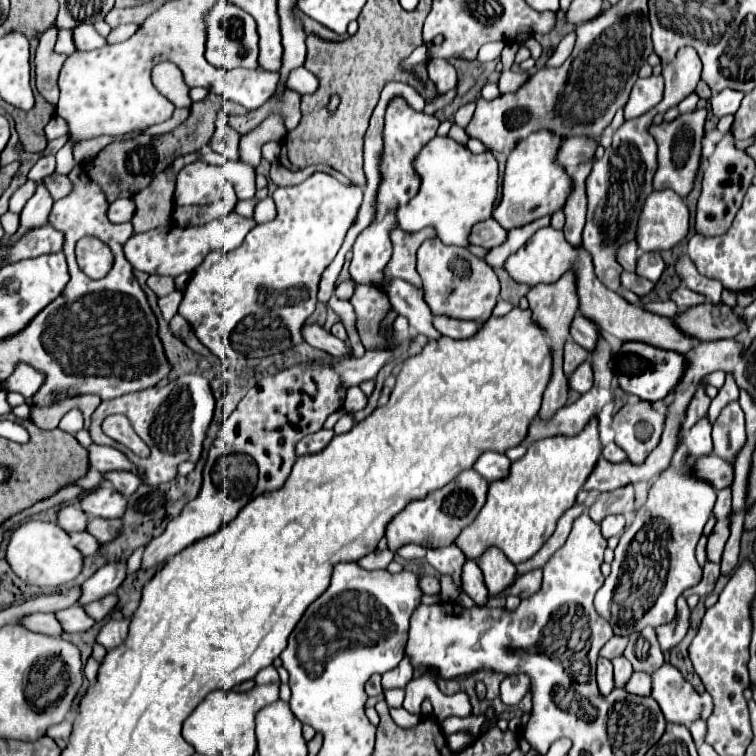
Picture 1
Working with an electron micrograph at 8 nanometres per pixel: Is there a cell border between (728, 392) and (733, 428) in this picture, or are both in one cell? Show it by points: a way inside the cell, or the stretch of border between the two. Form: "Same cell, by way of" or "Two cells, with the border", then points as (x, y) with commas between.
Two cells, with the border (713, 423), (716, 421), (716, 418), (718, 418), (718, 416), (720, 415), (722, 408), (728, 402), (737, 401)

